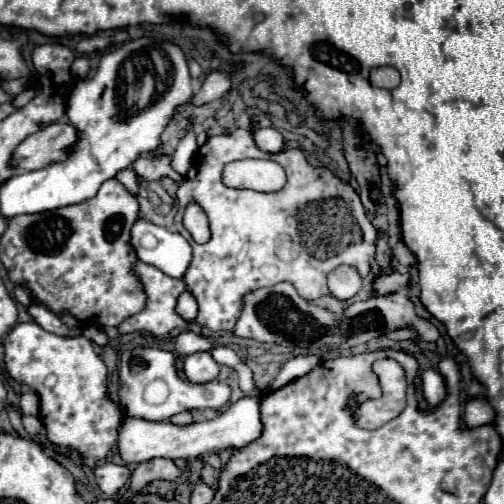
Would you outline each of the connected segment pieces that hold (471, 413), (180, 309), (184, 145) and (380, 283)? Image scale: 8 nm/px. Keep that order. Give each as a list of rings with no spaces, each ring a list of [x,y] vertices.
[[[473,399],[465,405],[463,421],[467,427],[481,427],[493,423],[493,419],[495,419],[495,411],[485,399]]]
[[[189,291],[181,293],[181,297],[177,299],[177,307],[175,307],[175,311],[177,311],[179,315],[193,315],[193,321],[195,321],[197,311],[199,311],[195,297],[193,297]]]
[[[189,131],[185,133],[185,137],[181,137],[179,145],[177,145],[177,151],[173,153],[173,159],[171,159],[171,165],[175,167],[175,171],[179,171],[181,175],[187,173],[189,165],[191,165],[191,159],[197,151],[197,141],[195,141],[195,133]]]
[[[391,273],[387,277],[377,277],[375,283],[373,283],[373,289],[377,295],[383,295],[383,293],[393,293],[393,291],[399,291],[401,287],[405,287],[409,283],[409,277],[407,275],[399,275],[399,273]]]

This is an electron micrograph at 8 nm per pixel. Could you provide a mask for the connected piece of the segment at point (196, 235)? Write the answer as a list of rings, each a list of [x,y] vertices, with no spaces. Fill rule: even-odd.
[[[195,202],[190,203],[184,213],[183,225],[197,243],[207,241],[209,237],[208,218],[203,209]]]

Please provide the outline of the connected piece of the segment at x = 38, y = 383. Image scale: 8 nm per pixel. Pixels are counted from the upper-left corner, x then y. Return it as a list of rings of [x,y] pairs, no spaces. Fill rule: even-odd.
[[[21,323],[13,327],[5,337],[5,369],[17,381],[29,385],[39,395],[39,417],[47,429],[47,439],[57,447],[67,447],[83,457],[87,467],[97,461],[113,457],[117,453],[117,433],[125,419],[125,411],[107,395],[107,367],[95,353],[93,343],[87,337],[59,337],[47,333],[37,323]]]

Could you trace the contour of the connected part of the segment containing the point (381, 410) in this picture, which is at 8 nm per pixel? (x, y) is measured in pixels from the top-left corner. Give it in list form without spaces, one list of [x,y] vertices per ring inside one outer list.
[[[379,359],[371,371],[377,375],[383,395],[379,399],[367,399],[351,409],[355,423],[363,429],[379,429],[383,423],[395,419],[405,407],[405,373],[397,361]]]

